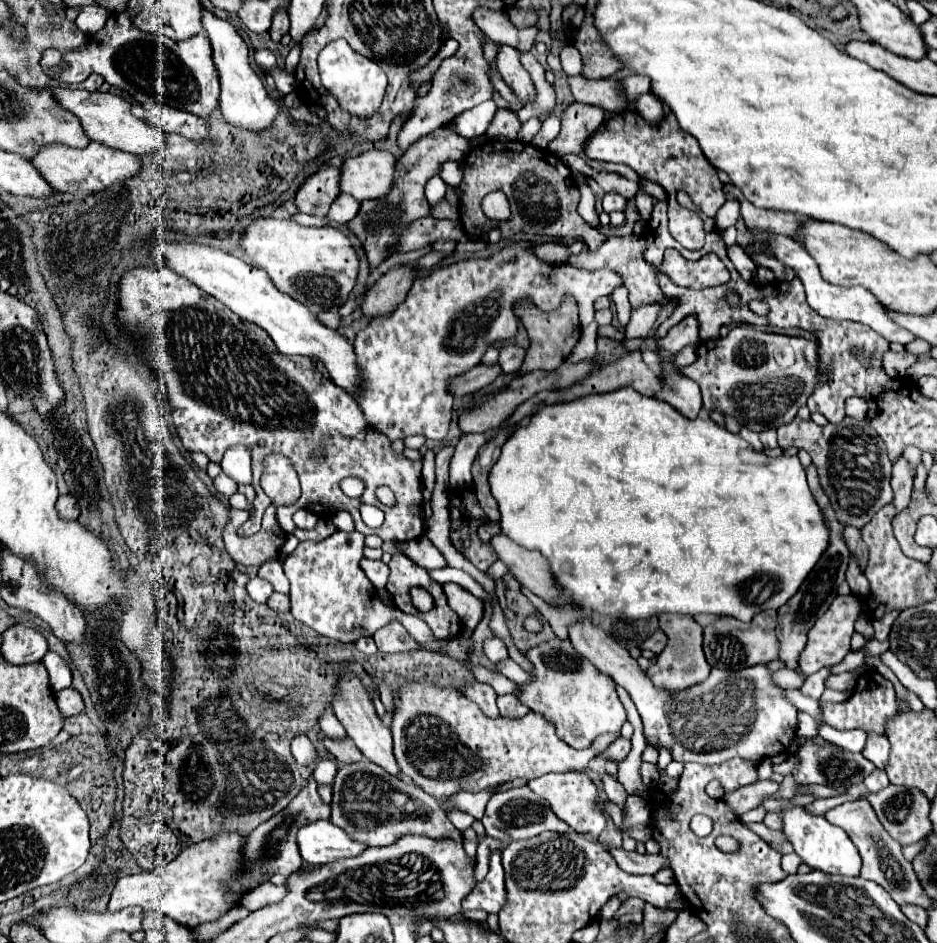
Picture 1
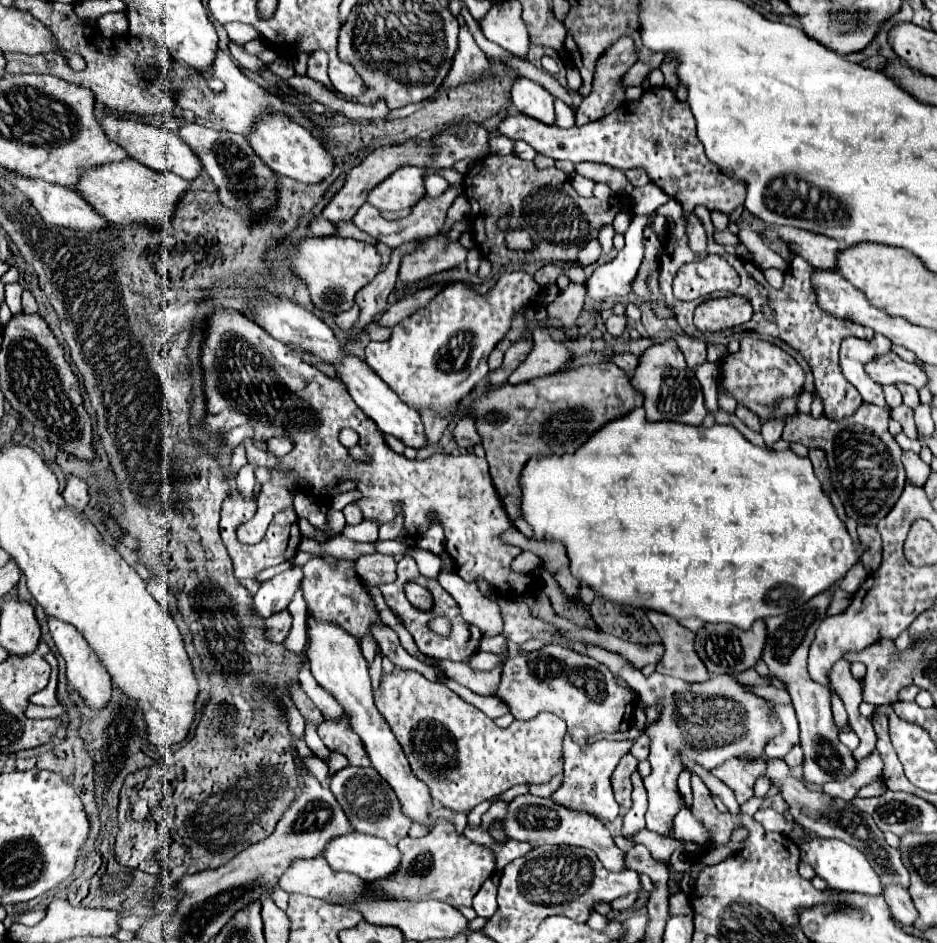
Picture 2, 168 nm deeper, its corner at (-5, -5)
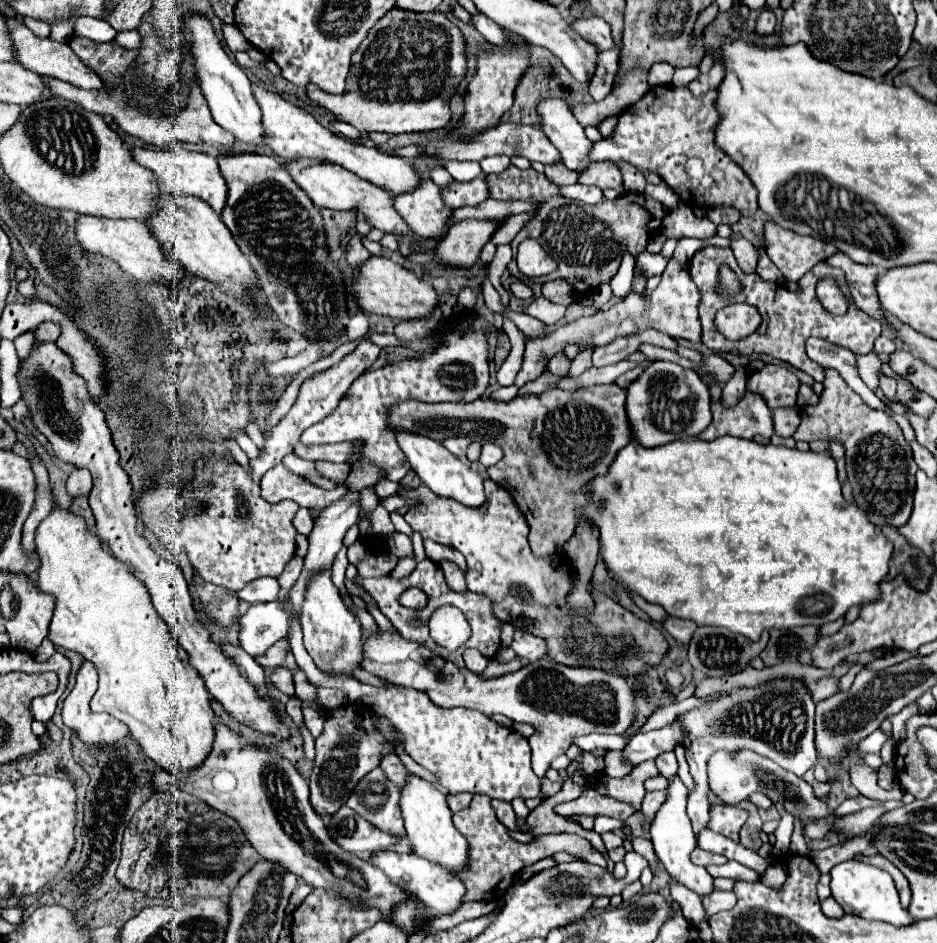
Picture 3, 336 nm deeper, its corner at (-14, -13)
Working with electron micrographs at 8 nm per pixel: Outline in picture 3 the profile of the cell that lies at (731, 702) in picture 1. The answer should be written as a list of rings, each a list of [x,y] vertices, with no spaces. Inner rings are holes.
[[[679,776],[669,780],[669,788],[667,788],[667,802],[659,808],[659,812],[655,814],[655,820],[651,824],[651,842],[653,848],[659,856],[659,860],[663,862],[665,870],[669,872],[669,876],[677,882],[683,884],[685,888],[693,890],[695,894],[699,894],[701,898],[705,898],[707,894],[713,892],[713,878],[707,874],[707,870],[703,866],[695,866],[689,860],[689,854],[695,850],[697,842],[691,830],[691,820],[685,812],[685,804],[687,804],[688,792],[683,786],[683,782],[679,780]]]

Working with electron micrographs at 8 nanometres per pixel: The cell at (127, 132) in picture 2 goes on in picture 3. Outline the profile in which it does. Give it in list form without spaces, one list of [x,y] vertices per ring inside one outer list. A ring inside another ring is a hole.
[[[133,148],[133,158],[149,168],[155,176],[161,188],[169,192],[171,196],[195,196],[203,202],[207,202],[217,214],[223,212],[227,202],[227,182],[219,174],[219,164],[213,156],[189,152],[185,148],[169,148],[169,150],[147,150],[147,148]]]

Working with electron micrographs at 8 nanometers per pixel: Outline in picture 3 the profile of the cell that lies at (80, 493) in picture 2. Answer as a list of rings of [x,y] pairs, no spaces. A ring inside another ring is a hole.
[[[75,468],[67,480],[69,496],[87,496],[91,492],[91,472],[85,468]]]

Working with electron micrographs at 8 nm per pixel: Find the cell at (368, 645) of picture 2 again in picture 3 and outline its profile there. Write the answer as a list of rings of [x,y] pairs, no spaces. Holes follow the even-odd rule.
[[[343,546],[343,548],[337,552],[337,556],[335,556],[335,562],[333,562],[333,568],[331,568],[331,570],[333,570],[333,580],[335,580],[335,586],[341,590],[341,596],[343,596],[343,600],[345,600],[345,604],[349,606],[349,604],[351,604],[351,600],[349,600],[349,596],[345,594],[345,584],[343,584],[347,564],[349,564],[349,560],[347,560],[347,548]]]

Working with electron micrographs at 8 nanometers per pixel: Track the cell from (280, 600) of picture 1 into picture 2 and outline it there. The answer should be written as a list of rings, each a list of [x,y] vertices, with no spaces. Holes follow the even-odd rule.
[[[282,610],[282,612],[276,612],[274,616],[270,616],[266,620],[268,624],[268,636],[270,640],[276,640],[276,642],[284,642],[284,638],[288,636],[290,632],[290,626],[292,626],[292,614],[288,610]]]

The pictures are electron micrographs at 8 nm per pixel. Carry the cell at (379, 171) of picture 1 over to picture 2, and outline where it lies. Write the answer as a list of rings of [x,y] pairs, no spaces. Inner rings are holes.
[[[400,166],[392,172],[386,180],[374,186],[368,194],[368,204],[376,206],[378,210],[402,210],[414,206],[418,196],[424,196],[424,172],[416,166]]]

